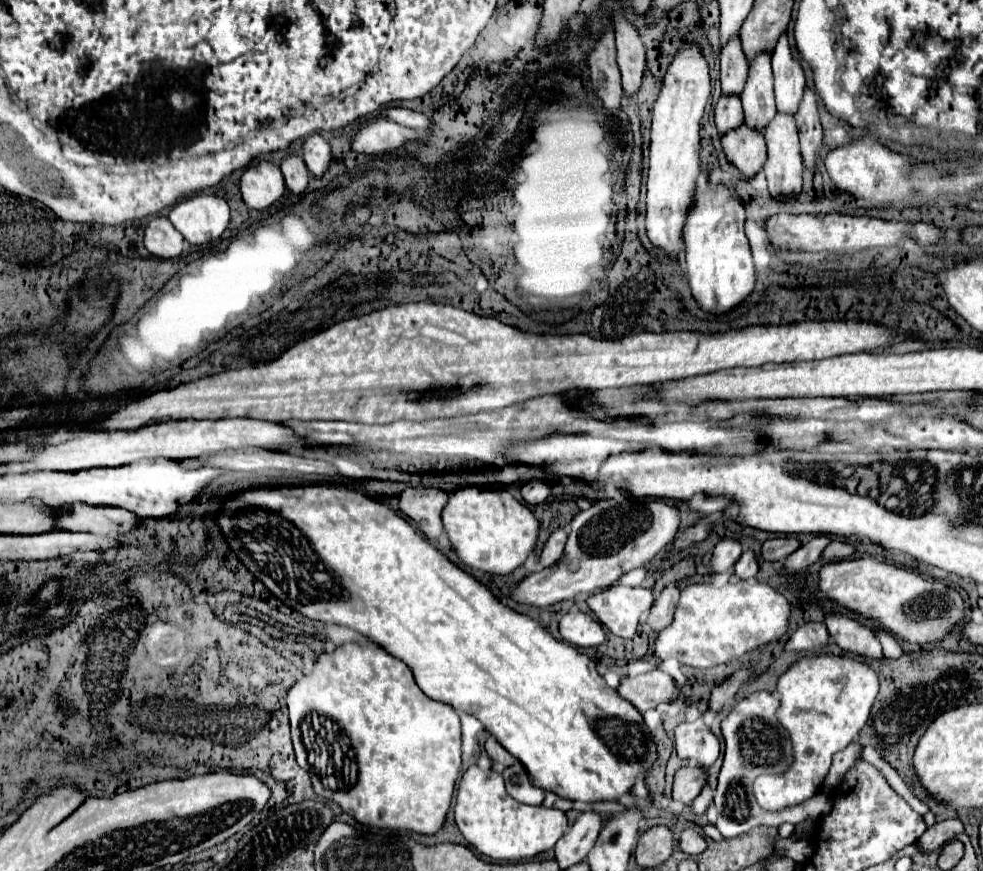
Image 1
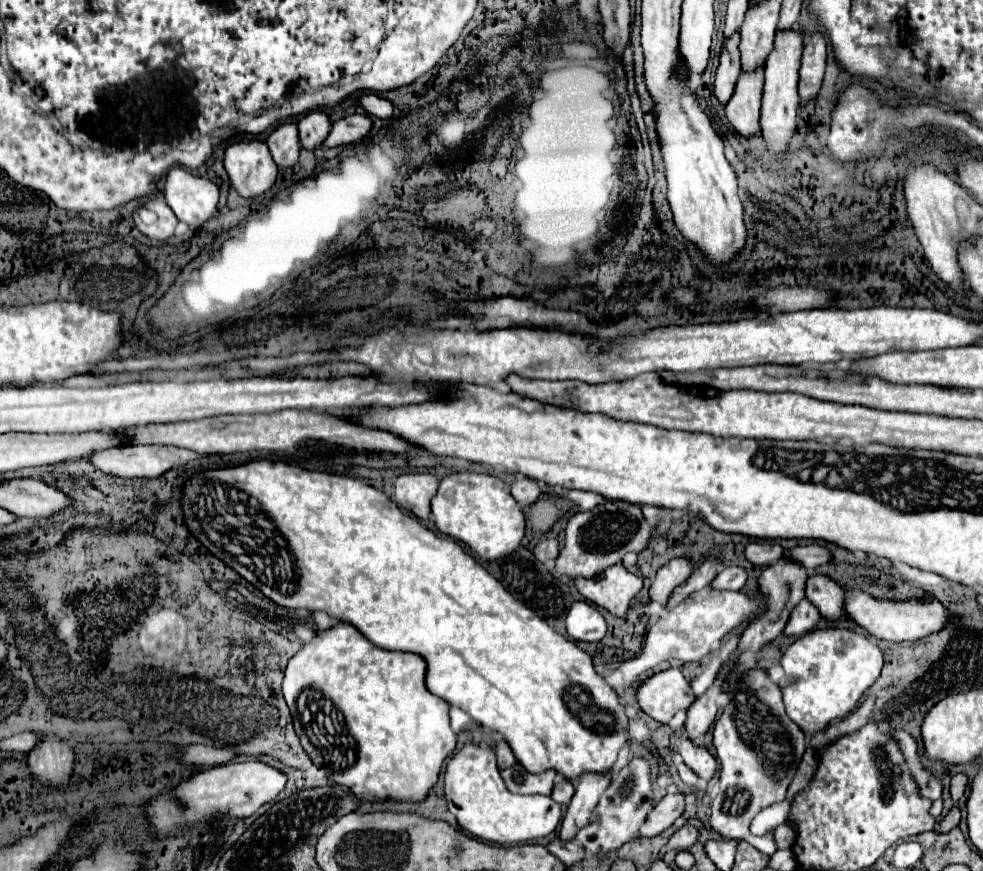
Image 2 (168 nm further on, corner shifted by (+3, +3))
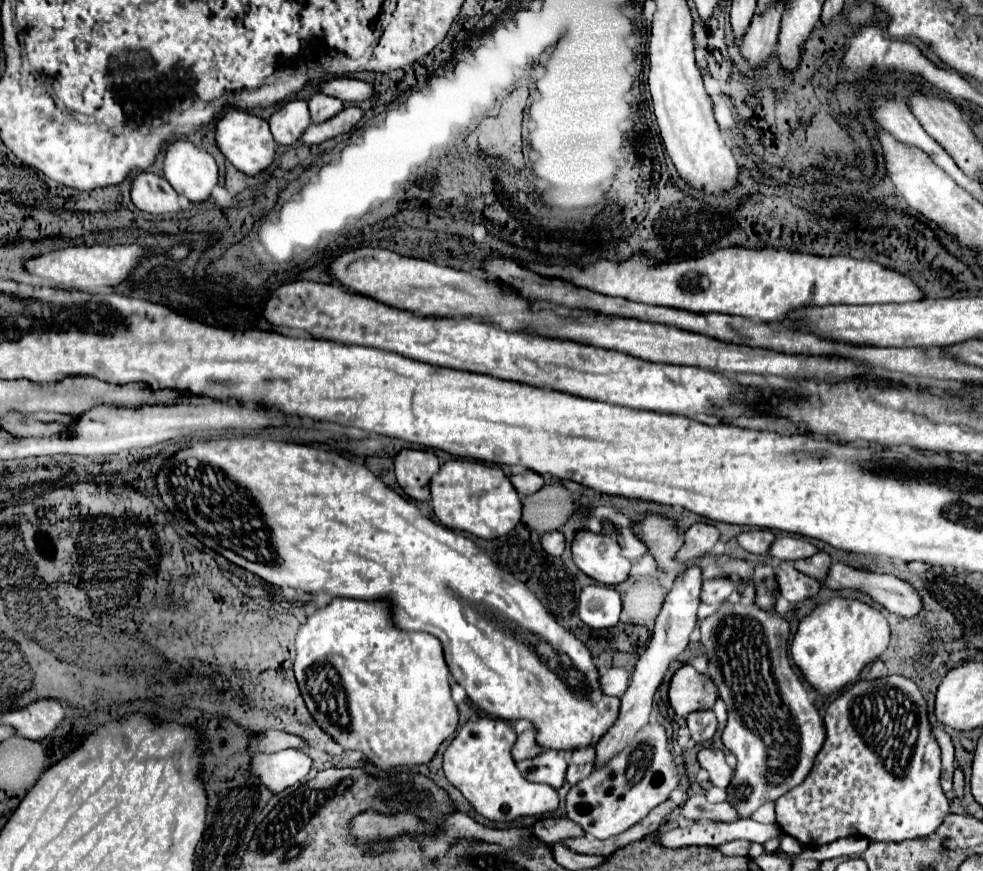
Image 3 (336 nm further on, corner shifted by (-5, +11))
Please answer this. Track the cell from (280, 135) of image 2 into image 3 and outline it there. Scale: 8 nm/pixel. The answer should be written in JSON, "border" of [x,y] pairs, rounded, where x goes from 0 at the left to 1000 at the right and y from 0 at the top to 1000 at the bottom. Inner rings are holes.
{"border":[[[295,115],[275,135],[277,156],[287,168],[299,168],[313,145],[315,145],[315,131],[311,115]]]}

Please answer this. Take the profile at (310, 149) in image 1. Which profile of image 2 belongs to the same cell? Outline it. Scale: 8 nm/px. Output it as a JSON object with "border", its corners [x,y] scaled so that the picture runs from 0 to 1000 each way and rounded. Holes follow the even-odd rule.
{"border":[[[319,126],[319,129],[313,129],[311,133],[307,133],[303,138],[303,149],[305,149],[305,161],[307,161],[309,170],[319,172],[319,170],[328,168],[330,158],[336,152],[336,145],[338,145],[338,140],[336,140],[334,131],[330,131],[326,126]]]}

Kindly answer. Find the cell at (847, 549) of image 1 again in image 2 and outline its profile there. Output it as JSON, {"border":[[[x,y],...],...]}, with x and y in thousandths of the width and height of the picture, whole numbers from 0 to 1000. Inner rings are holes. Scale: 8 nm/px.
{"border":[[[824,625],[824,627],[818,627],[818,629],[806,629],[806,631],[798,631],[796,641],[800,643],[808,643],[812,648],[816,648],[818,652],[822,654],[828,654],[836,648],[840,648],[844,643],[844,634],[838,629],[838,627],[832,627],[832,625]]]}

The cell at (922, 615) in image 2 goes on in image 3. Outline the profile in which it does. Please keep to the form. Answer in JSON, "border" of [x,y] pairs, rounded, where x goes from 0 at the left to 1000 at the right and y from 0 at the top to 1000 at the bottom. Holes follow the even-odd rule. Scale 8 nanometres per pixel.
{"border":[[[850,645],[850,648],[844,650],[844,657],[842,657],[842,664],[840,664],[838,673],[844,675],[844,677],[871,677],[871,680],[877,680],[877,682],[885,684],[889,691],[897,693],[903,703],[907,703],[911,707],[918,707],[918,710],[930,710],[940,700],[936,682],[928,675],[928,670],[924,670],[922,666],[916,666],[911,661],[905,661],[905,659],[881,657],[881,654],[873,654],[873,652],[867,652],[863,648]]]}

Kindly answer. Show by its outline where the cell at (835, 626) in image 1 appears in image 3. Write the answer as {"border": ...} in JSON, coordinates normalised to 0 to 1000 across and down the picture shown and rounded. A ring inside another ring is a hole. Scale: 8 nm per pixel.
{"border":[[[832,634],[828,636],[826,641],[820,641],[820,643],[810,643],[808,645],[808,652],[818,657],[820,661],[826,661],[830,664],[832,668],[838,668],[838,661],[842,661],[842,652],[844,652],[844,638],[840,634]]]}

